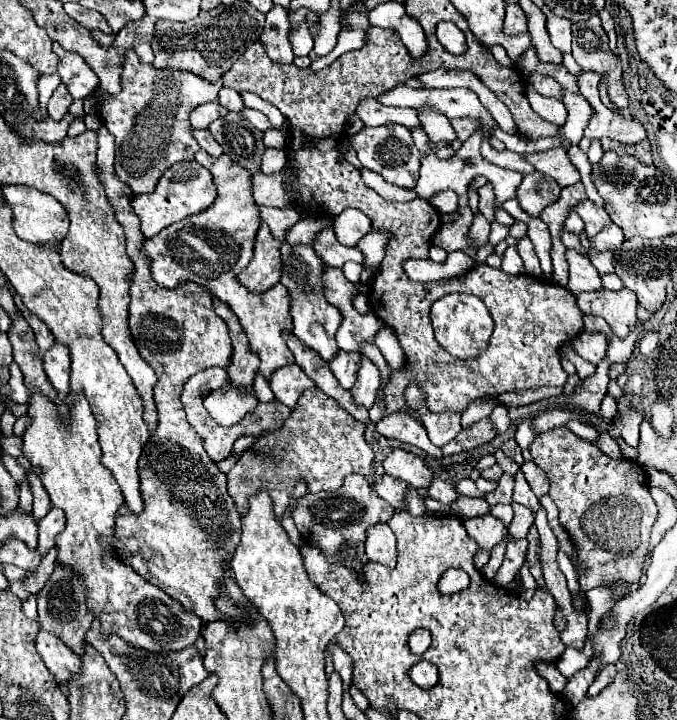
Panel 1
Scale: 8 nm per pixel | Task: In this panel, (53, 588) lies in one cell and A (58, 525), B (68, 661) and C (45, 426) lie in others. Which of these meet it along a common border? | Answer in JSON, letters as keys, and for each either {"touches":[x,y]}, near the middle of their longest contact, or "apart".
{"A":"apart","B":{"touches":[62,641]},"C":{"touches":[82,586]}}

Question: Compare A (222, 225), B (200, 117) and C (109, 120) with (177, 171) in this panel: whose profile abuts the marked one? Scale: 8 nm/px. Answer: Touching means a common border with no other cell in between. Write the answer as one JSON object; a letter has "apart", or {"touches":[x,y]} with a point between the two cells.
{"A":{"touches":[197,212]},"B":"apart","C":{"touches":[162,175]}}

